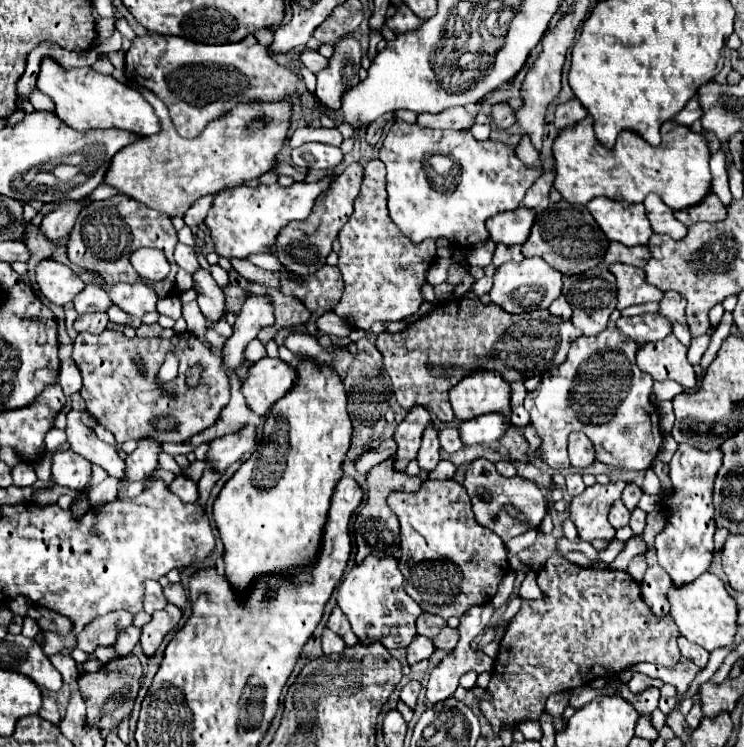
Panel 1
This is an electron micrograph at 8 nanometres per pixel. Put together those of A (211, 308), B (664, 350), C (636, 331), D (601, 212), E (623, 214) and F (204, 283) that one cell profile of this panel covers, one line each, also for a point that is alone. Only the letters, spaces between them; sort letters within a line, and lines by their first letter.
A F
B
C
D E

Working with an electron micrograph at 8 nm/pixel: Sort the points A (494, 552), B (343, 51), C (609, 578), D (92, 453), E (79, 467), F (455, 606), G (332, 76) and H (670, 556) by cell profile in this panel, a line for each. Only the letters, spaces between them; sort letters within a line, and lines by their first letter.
A F
B G
C
D
E
H

